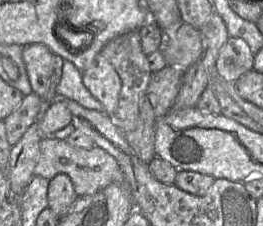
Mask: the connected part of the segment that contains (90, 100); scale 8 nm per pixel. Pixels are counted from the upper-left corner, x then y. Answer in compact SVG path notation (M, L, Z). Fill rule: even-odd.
M64 60L60 82L56 95L73 100L90 110L105 112L102 103L85 87L82 72L70 61Z

